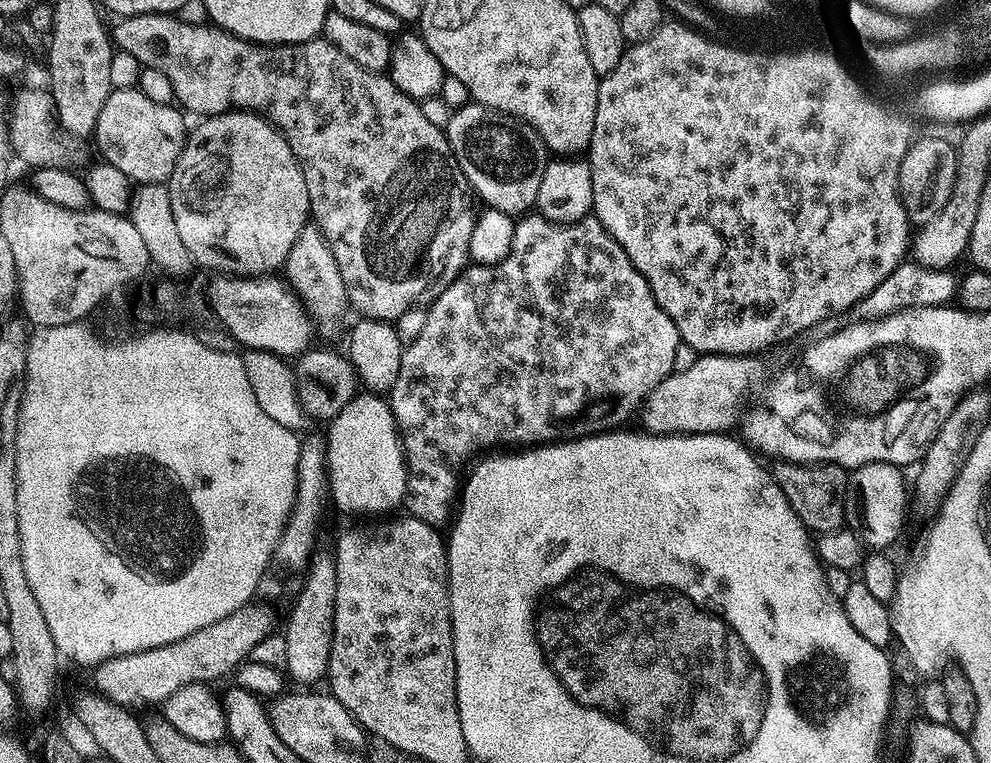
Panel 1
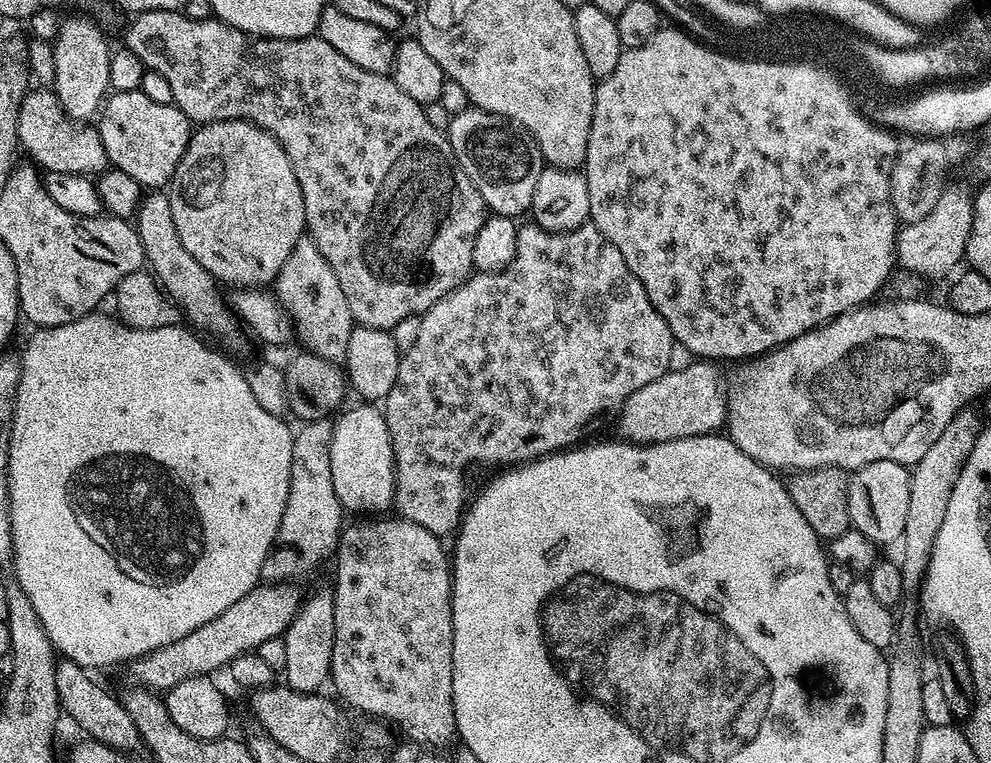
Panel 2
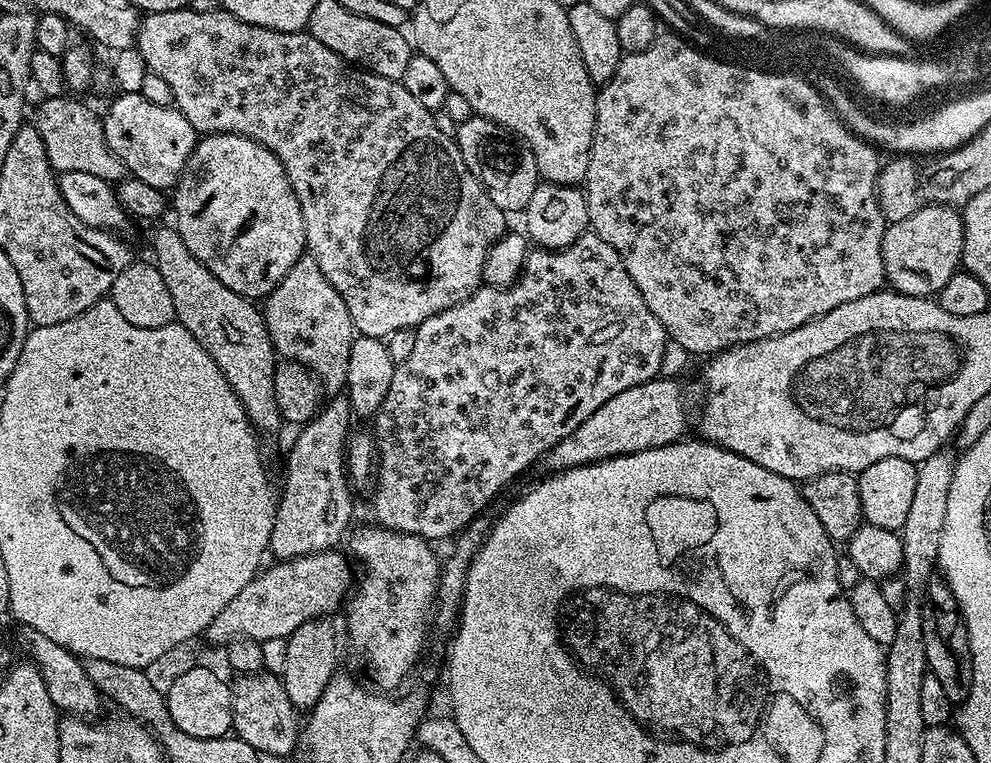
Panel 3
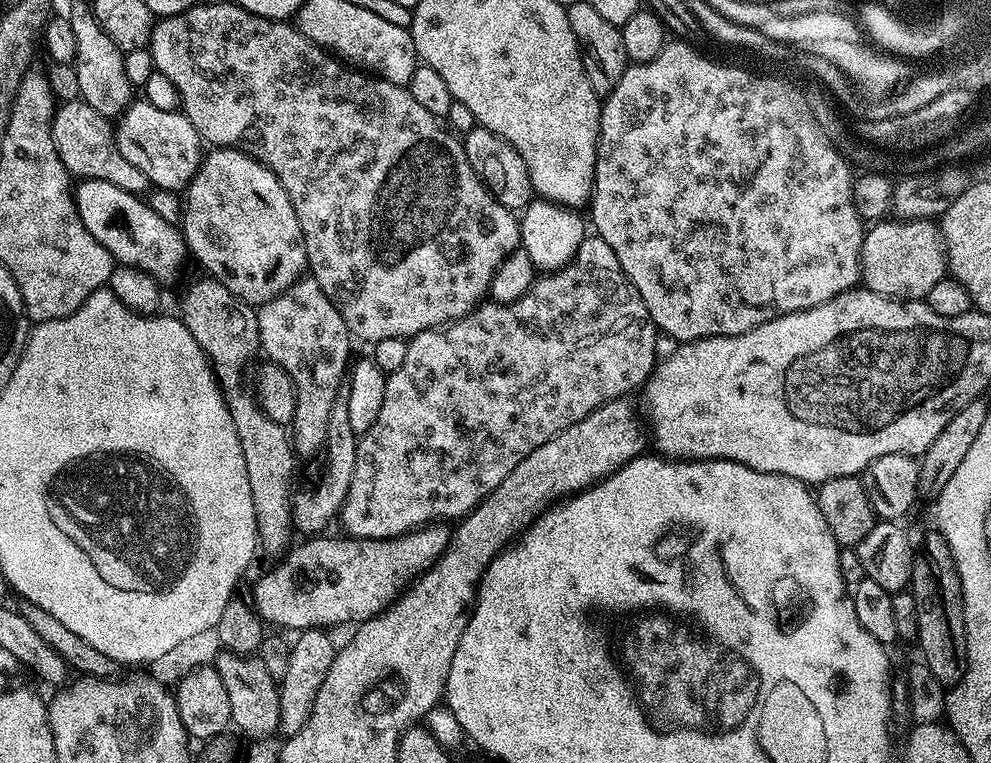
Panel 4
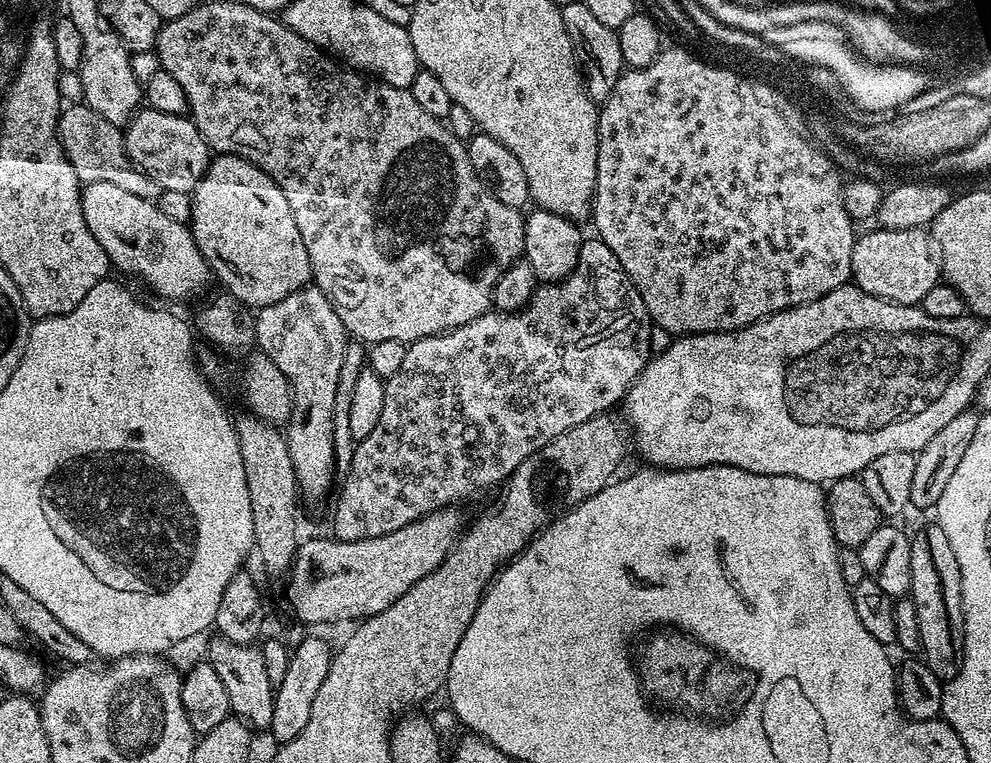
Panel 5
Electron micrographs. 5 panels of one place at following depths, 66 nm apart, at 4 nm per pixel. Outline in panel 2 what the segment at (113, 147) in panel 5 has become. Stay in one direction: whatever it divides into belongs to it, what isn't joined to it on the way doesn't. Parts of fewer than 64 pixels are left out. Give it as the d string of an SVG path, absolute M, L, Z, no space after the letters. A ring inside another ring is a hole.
M29 91L23 102L20 103L18 126L16 127L19 147L23 151L25 148L33 156L31 159L45 173L77 172L83 176L91 177L93 174L108 171L110 167L108 155L106 146L102 146L99 127L88 122L71 120L62 110L55 91L38 91L40 92Z

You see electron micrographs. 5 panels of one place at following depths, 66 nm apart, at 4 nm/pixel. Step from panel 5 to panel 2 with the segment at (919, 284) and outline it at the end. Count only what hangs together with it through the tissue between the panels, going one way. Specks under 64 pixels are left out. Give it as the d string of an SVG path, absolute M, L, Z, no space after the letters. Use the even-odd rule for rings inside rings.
M949 187L940 195L938 206L934 206L934 210L926 214L926 218L903 225L896 238L896 259L899 267L904 267L916 276L925 276L928 280L936 280L947 272L955 273L961 267L960 260L962 264L968 250L974 214L973 199L971 191L968 193L964 188Z

